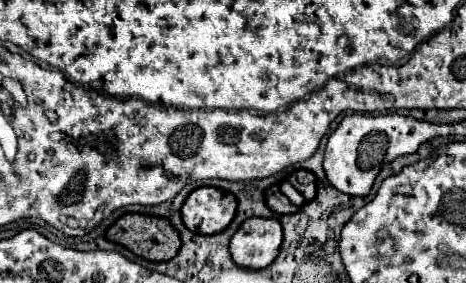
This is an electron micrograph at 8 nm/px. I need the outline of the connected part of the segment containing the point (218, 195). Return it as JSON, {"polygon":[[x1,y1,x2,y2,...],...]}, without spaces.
{"polygon":[[196,188,182,206,182,222,198,234,222,232,236,214,236,198,220,188]]}

